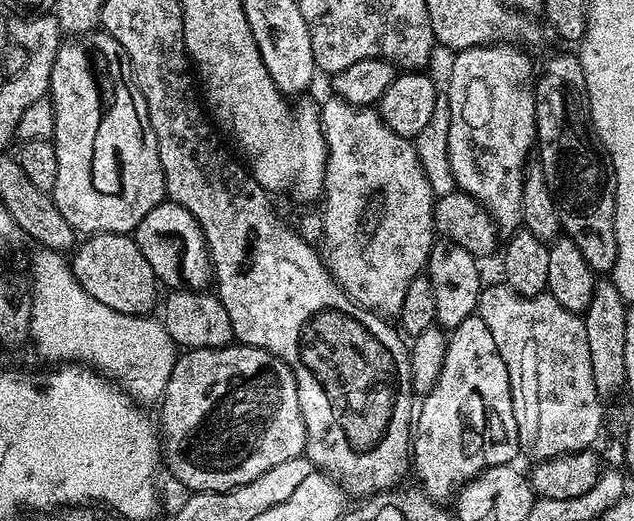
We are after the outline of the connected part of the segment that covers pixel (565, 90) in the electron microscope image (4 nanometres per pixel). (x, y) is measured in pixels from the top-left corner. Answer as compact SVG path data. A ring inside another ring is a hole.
M571 52L549 58L538 70L533 88L537 161L543 166L555 200L562 232L577 243L577 251L585 255L592 273L610 274L617 259L615 170L591 123L589 95L578 56Z

